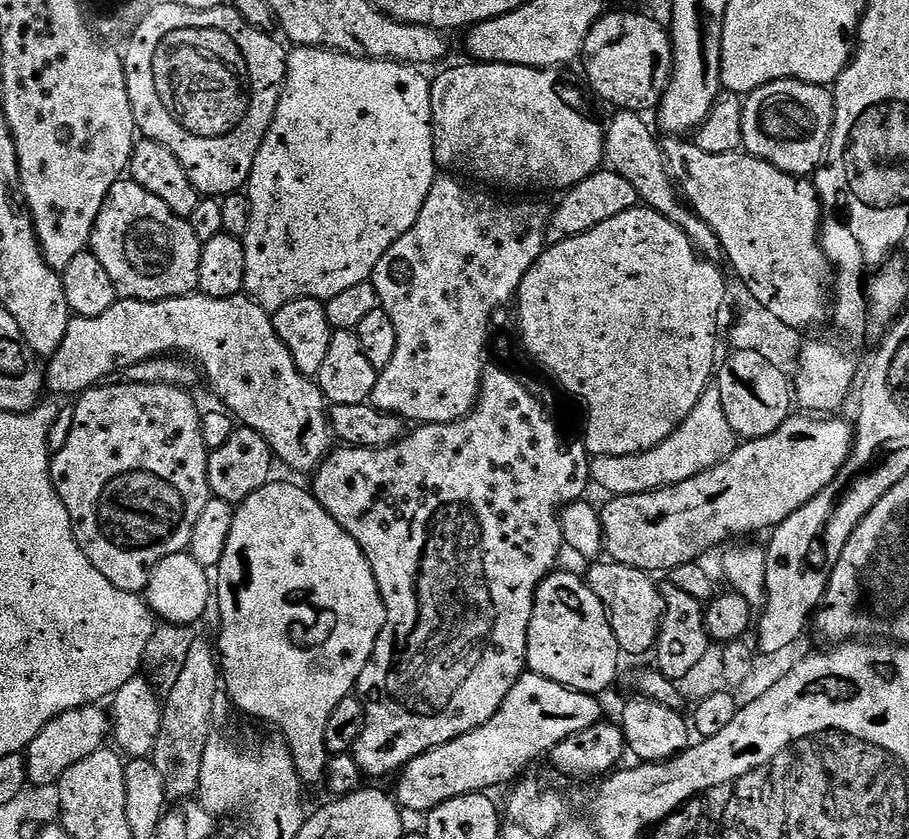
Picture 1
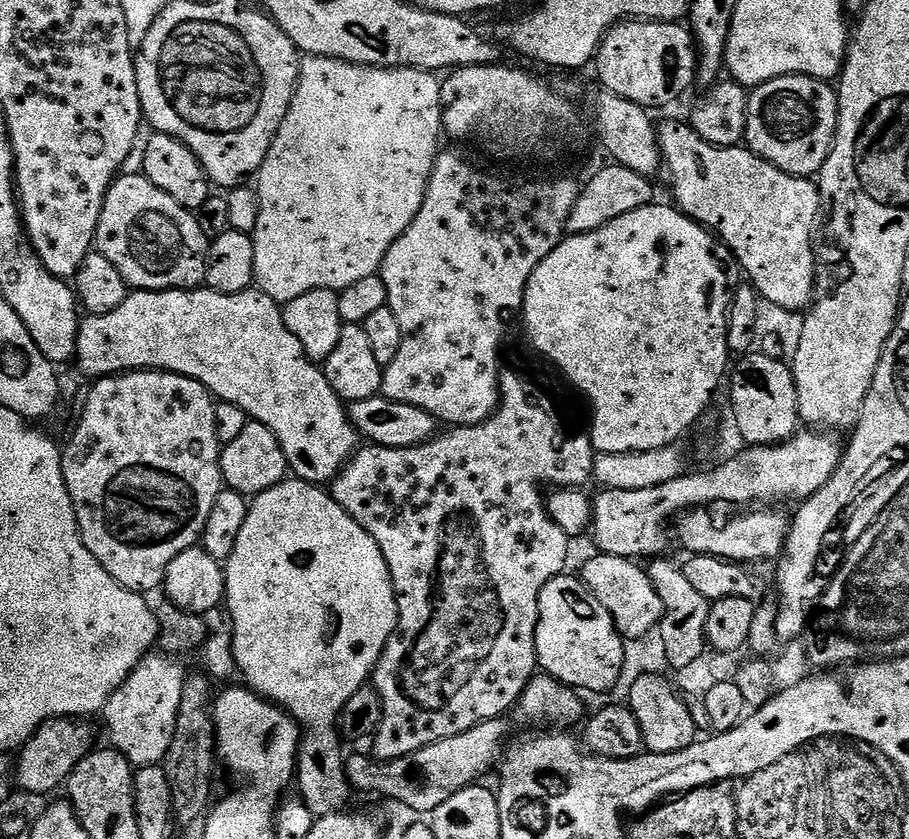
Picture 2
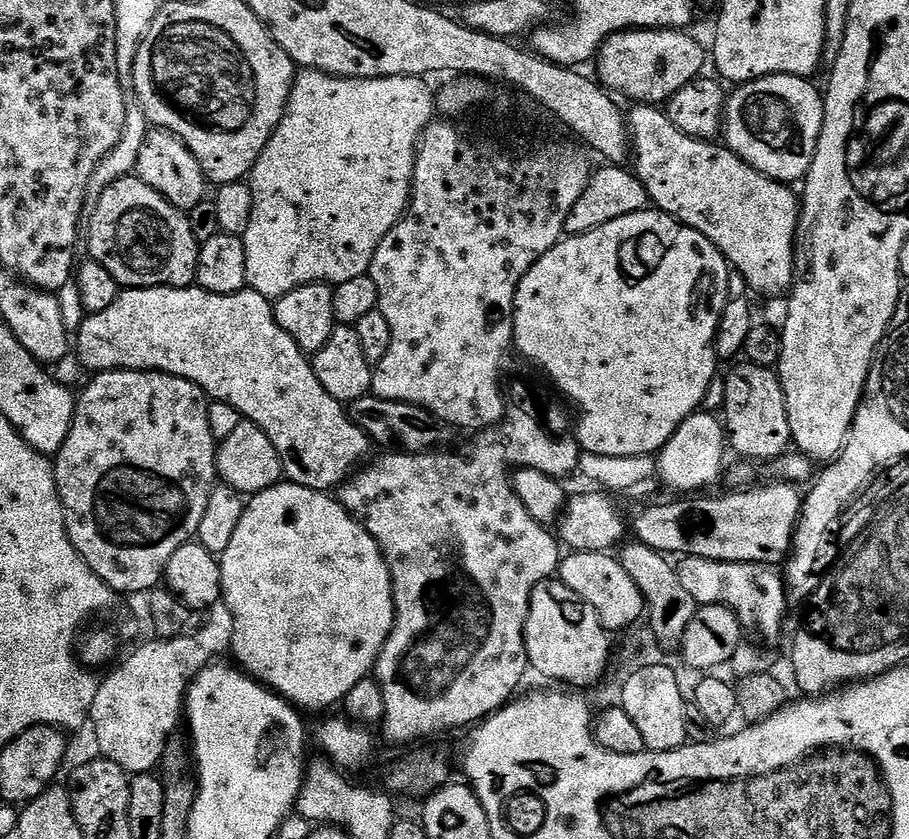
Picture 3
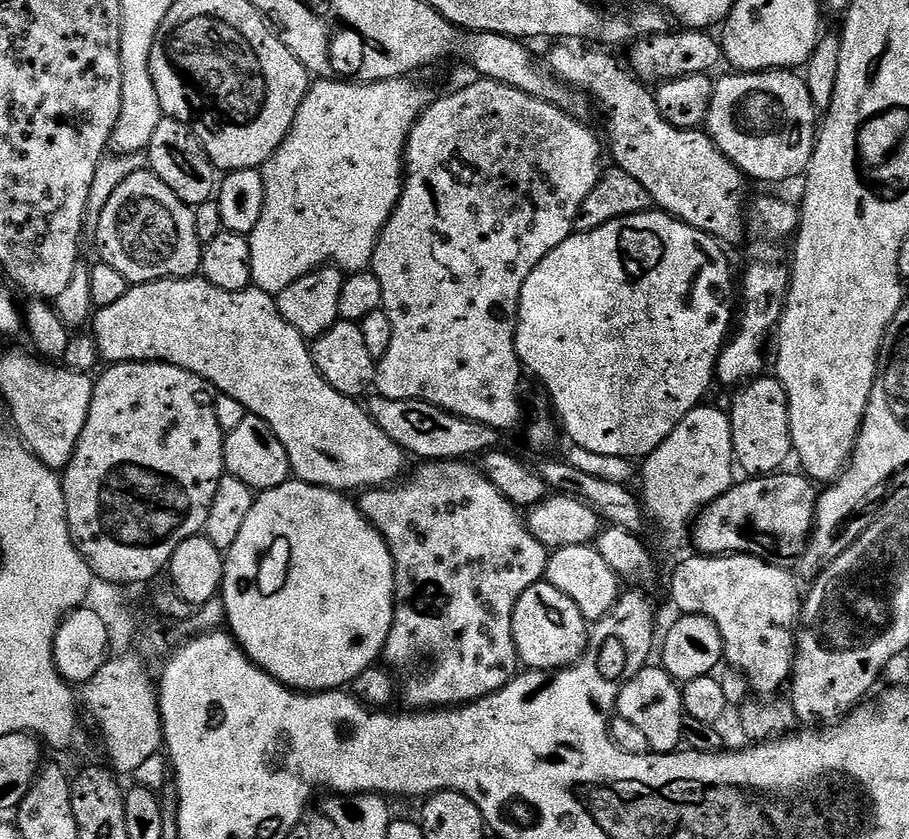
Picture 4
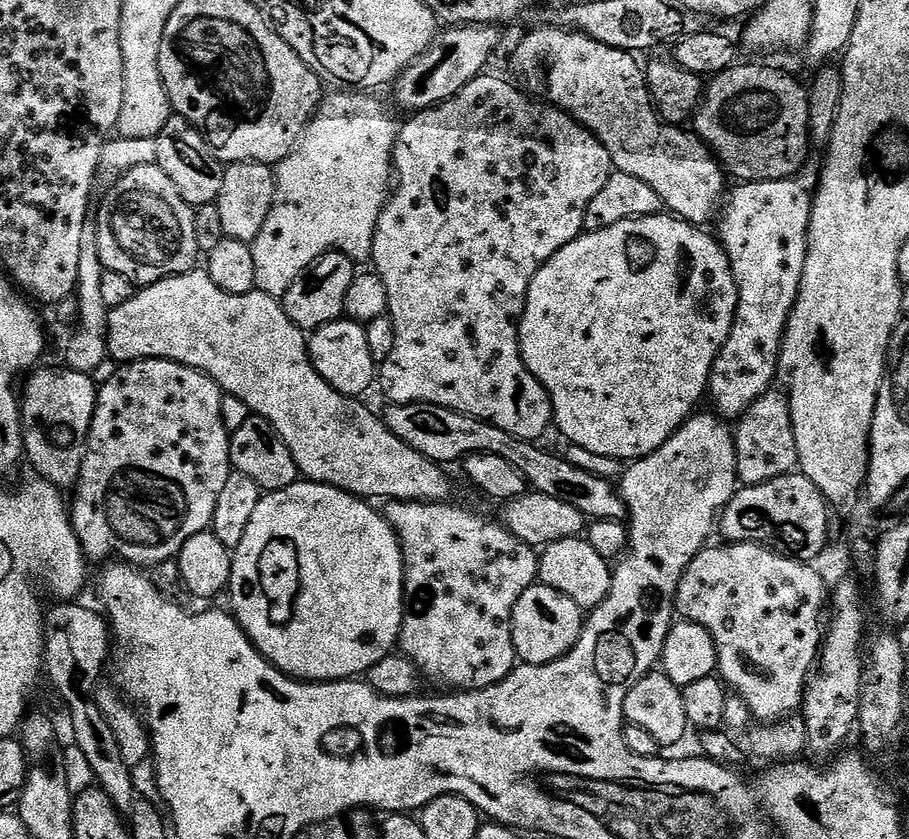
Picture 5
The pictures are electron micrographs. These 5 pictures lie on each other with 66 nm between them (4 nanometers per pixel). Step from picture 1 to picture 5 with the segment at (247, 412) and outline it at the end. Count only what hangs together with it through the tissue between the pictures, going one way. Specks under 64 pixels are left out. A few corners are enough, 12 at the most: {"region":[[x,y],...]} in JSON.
{"region":[[193,270],[109,311],[107,355],[205,372],[300,476],[453,499],[441,465],[316,373],[283,303]]}

